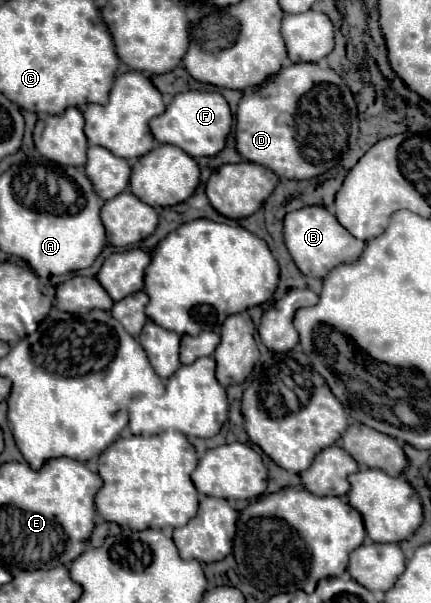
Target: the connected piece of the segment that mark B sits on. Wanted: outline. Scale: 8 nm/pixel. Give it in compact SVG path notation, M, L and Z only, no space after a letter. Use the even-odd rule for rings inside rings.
M305 206L301 210L289 212L285 216L283 238L285 238L285 246L287 246L293 262L297 264L297 268L305 276L313 276L313 278L327 276L329 270L339 264L353 264L355 260L359 260L359 256L365 248L365 242L351 236L335 220L335 216L323 206Z

